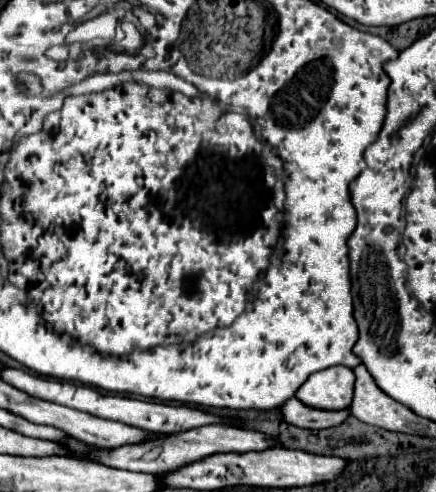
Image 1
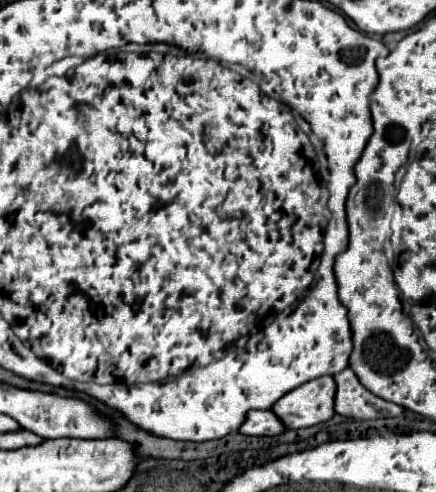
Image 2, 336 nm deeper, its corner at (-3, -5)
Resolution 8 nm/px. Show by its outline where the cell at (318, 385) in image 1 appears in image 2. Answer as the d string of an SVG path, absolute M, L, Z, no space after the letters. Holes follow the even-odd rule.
M318 377L316 381L308 381L300 385L300 389L294 389L284 395L278 403L274 403L272 411L282 419L286 429L312 427L332 419L334 397L334 377Z

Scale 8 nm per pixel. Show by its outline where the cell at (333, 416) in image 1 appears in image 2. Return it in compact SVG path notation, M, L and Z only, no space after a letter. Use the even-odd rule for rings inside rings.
M270 409L248 413L244 425L240 427L240 433L244 435L280 435L284 431L286 431L284 423Z

